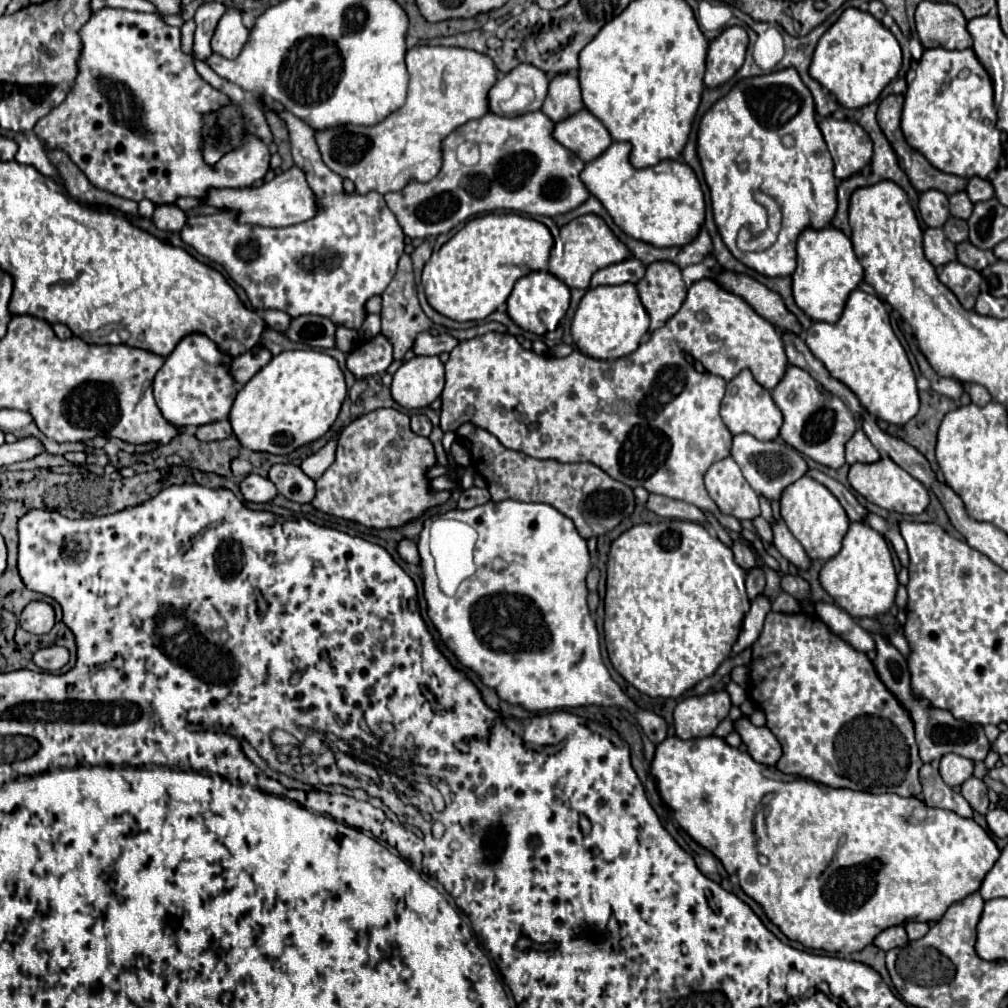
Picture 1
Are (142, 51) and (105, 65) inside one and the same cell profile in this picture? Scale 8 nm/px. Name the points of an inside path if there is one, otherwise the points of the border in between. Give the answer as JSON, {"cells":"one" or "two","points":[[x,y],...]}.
{"cells":"one","points":[[133,70]]}

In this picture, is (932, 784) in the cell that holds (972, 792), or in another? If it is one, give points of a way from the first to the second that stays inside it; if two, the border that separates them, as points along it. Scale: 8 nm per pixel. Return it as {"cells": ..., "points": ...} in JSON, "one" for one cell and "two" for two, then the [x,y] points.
{"cells":"two","points":[[959,789],[960,793],[963,795],[963,798],[965,798],[965,800],[969,802],[971,808],[973,808],[974,811]]}

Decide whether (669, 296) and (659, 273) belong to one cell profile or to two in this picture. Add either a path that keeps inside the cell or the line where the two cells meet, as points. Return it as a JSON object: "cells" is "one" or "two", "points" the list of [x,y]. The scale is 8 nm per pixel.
{"cells":"one","points":[[668,285]]}

